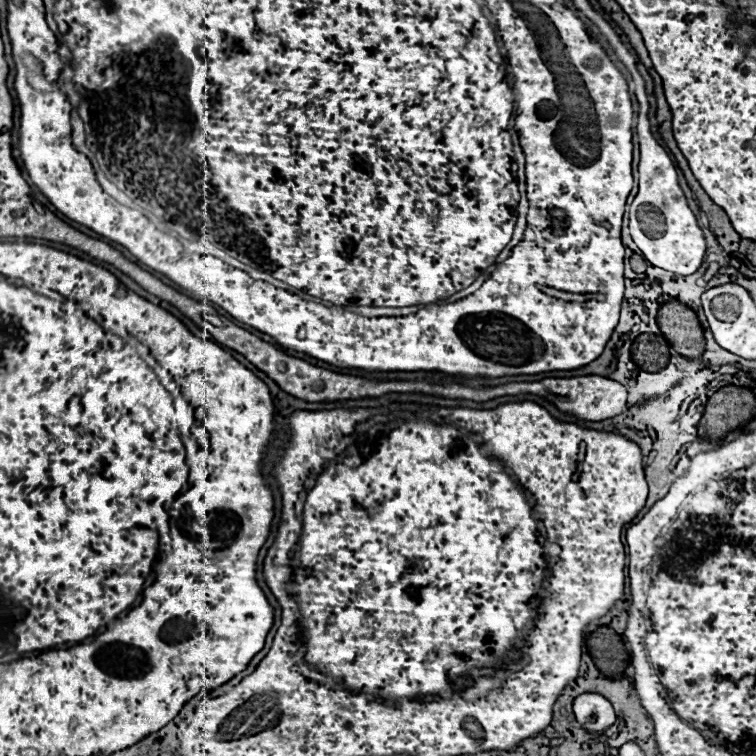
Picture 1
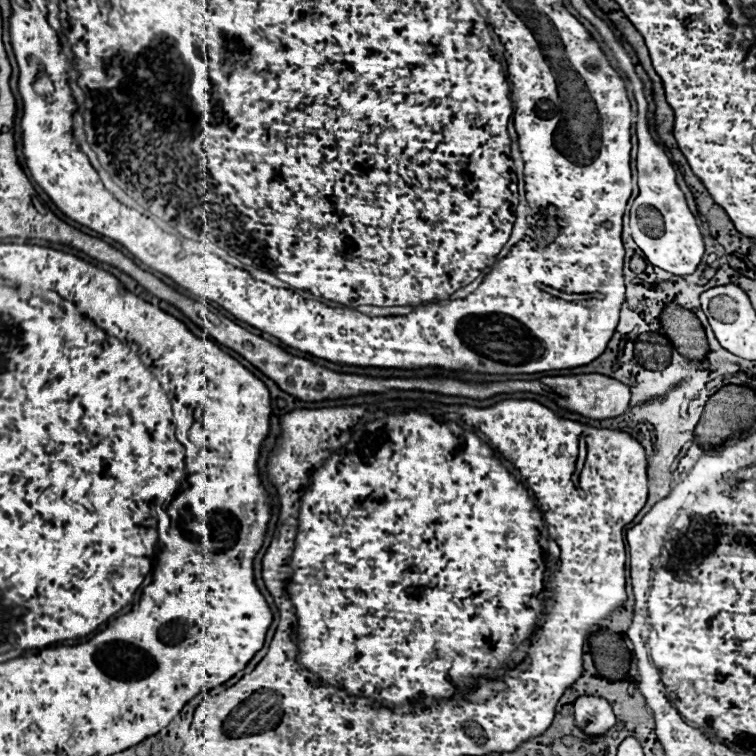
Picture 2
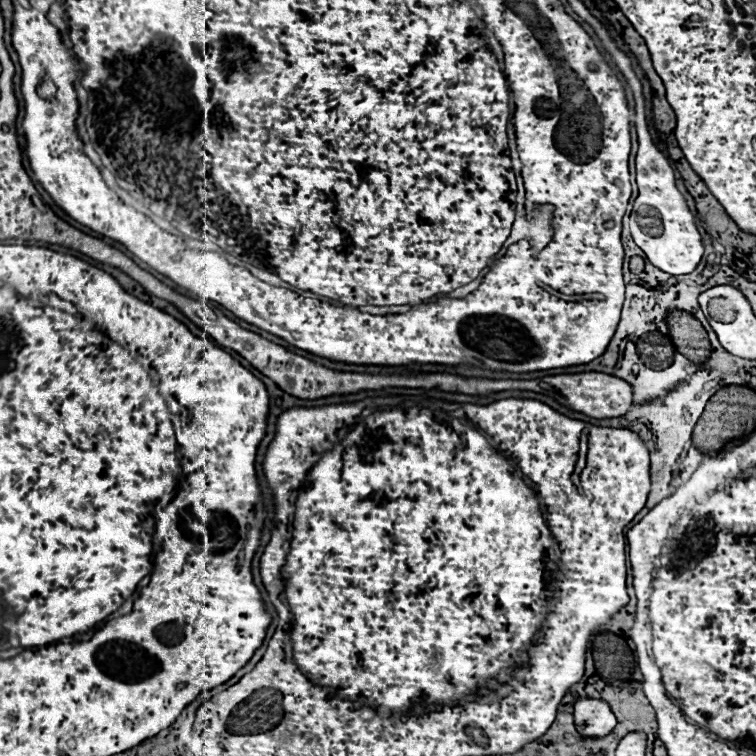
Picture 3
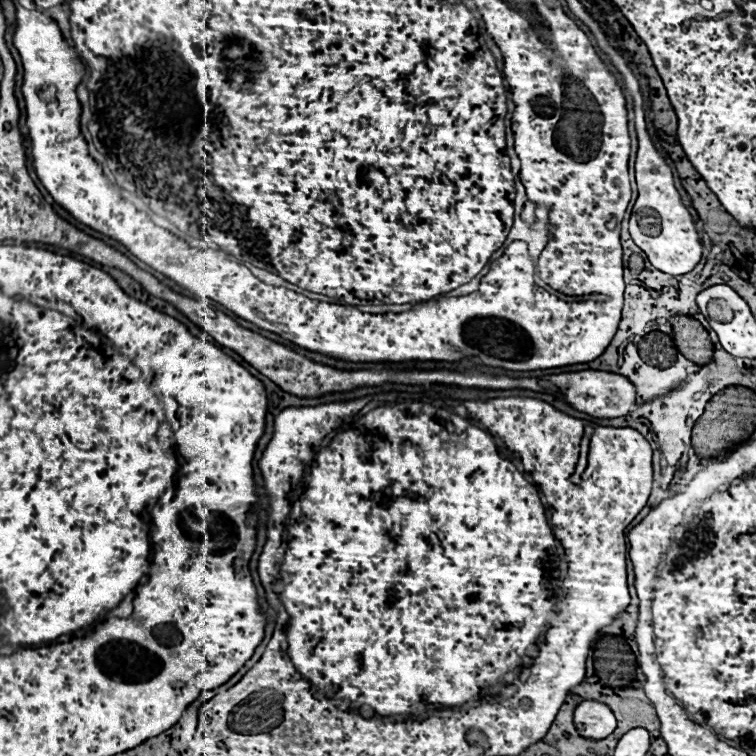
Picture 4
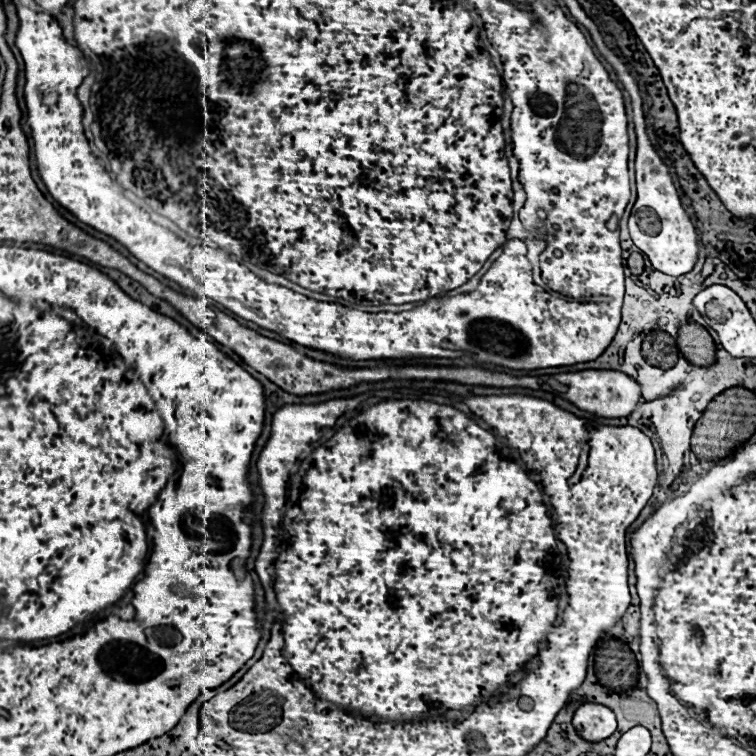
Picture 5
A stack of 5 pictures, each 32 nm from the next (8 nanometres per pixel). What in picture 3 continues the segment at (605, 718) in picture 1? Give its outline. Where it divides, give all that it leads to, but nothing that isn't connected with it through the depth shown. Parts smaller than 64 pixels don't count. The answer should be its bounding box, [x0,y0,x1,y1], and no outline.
[574,698,616,738]

